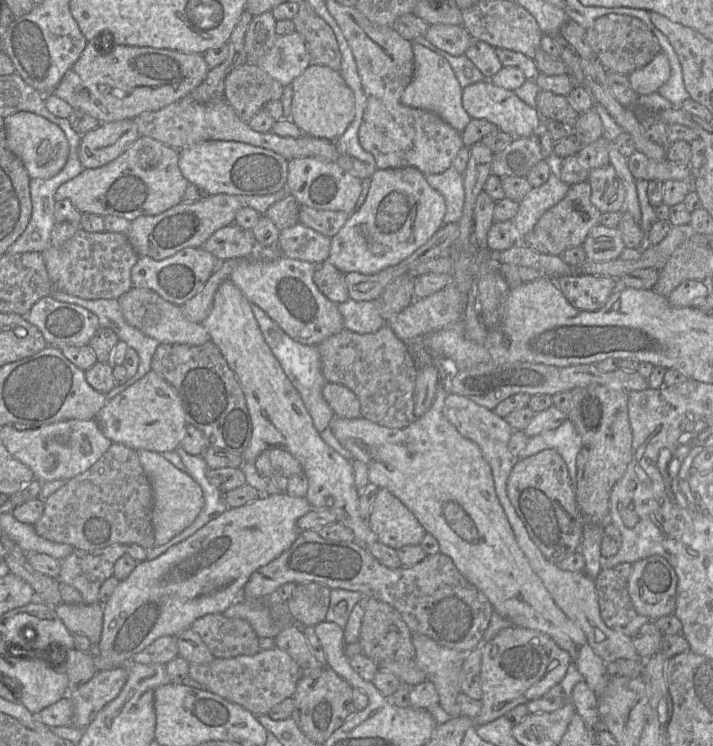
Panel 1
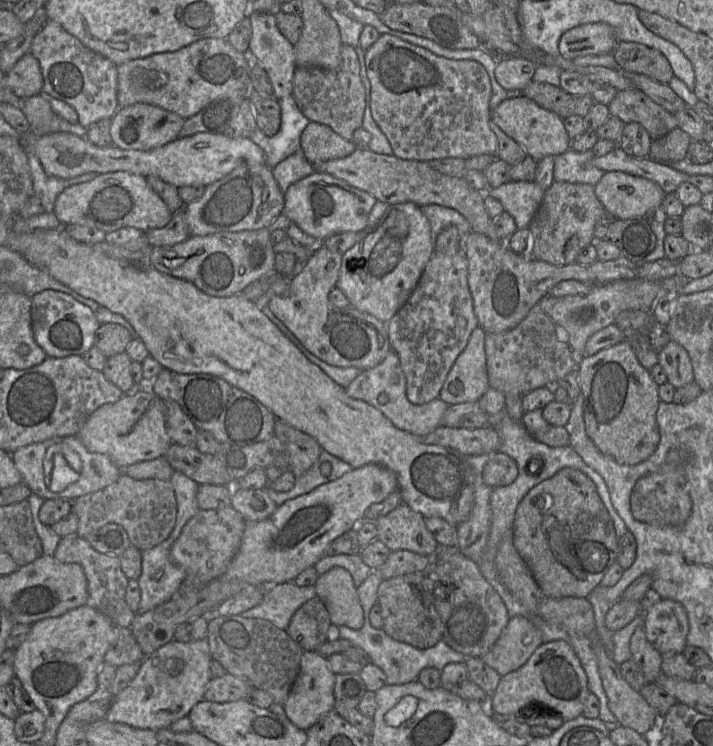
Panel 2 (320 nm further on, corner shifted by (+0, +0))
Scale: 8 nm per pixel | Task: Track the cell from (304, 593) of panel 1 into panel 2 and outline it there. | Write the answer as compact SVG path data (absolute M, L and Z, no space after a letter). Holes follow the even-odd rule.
M317 596L297 609L286 632L304 651L317 651L327 641L330 625L329 612Z

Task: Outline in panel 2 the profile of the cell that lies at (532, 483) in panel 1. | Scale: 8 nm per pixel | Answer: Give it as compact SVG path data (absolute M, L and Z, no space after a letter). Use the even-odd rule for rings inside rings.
M563 468L534 486L515 512L514 547L542 592L551 598L587 598L616 562L618 540L595 483L575 468Z

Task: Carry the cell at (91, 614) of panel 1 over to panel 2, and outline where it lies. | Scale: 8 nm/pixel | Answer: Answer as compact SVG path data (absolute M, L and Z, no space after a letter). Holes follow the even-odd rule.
M207 639L187 643L171 640L145 657L133 680L113 698L111 707L105 716L106 720L124 723L138 729L169 728L174 721L187 716L194 705L204 700L204 693L212 679L210 671L212 660Z

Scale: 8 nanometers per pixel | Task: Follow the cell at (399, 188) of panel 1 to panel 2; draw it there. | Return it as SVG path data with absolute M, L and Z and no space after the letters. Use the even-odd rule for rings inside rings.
M412 202L389 206L386 213L375 224L367 225L365 229L358 232L355 245L342 254L336 288L346 296L350 307L370 314L385 324L406 303L434 254L435 238L431 232L430 222L421 212L420 207Z

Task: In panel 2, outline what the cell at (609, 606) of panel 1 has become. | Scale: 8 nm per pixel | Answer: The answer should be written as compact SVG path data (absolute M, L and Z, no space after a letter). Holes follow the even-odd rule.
M638 627L631 636L630 652L630 660L643 672L646 683L654 683L662 672L662 655L647 640L644 627Z

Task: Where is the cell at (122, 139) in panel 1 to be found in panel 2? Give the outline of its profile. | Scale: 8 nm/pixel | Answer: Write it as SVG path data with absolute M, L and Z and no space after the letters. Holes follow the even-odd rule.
M135 103L118 109L112 117L110 135L113 145L116 147L132 150L152 150L177 139L185 120L178 114L161 107L147 103Z

